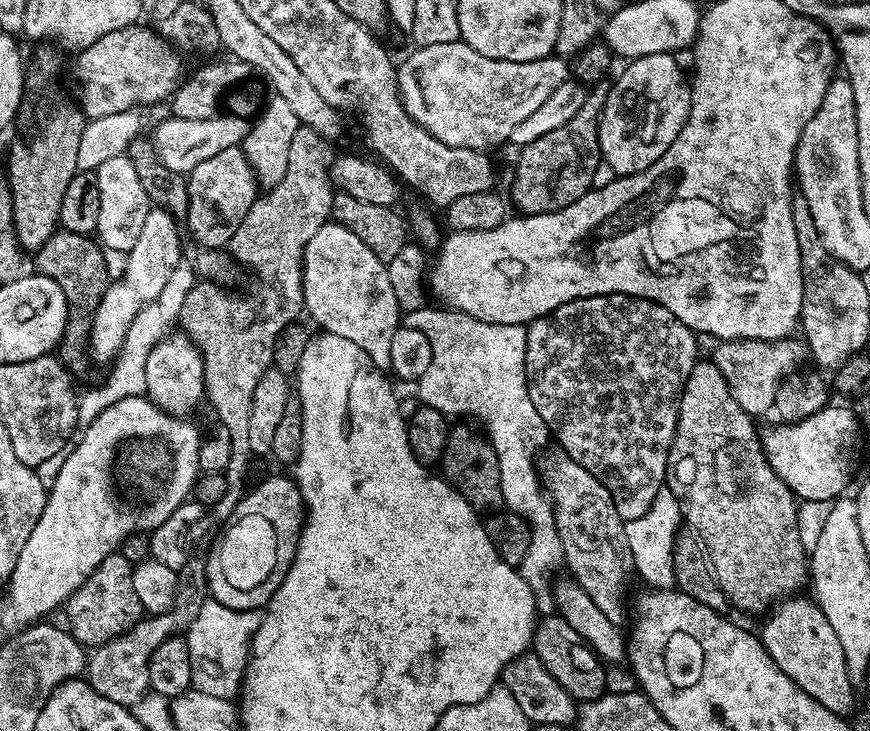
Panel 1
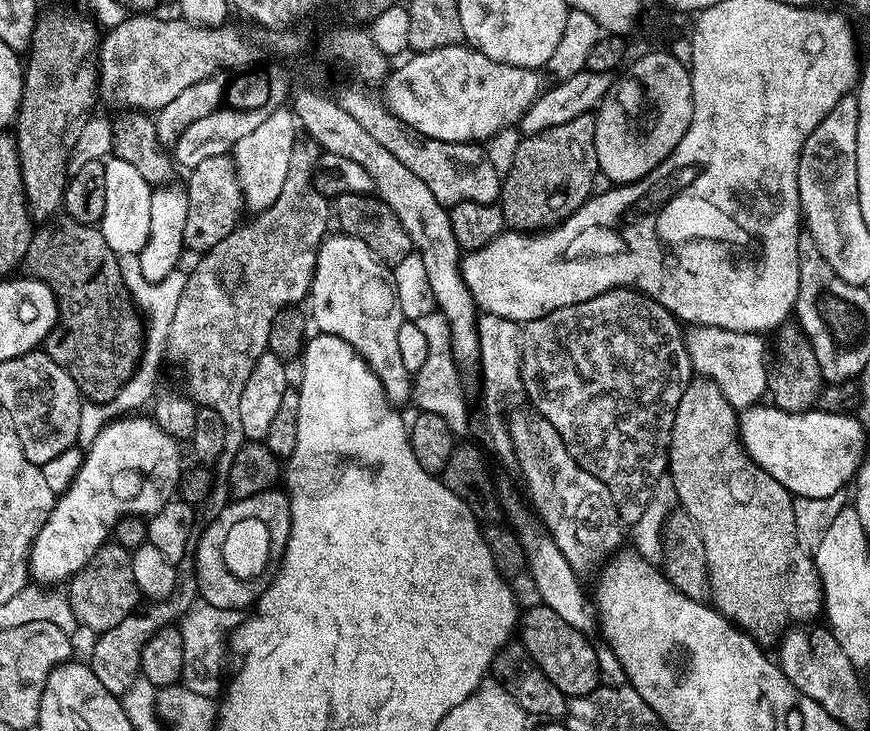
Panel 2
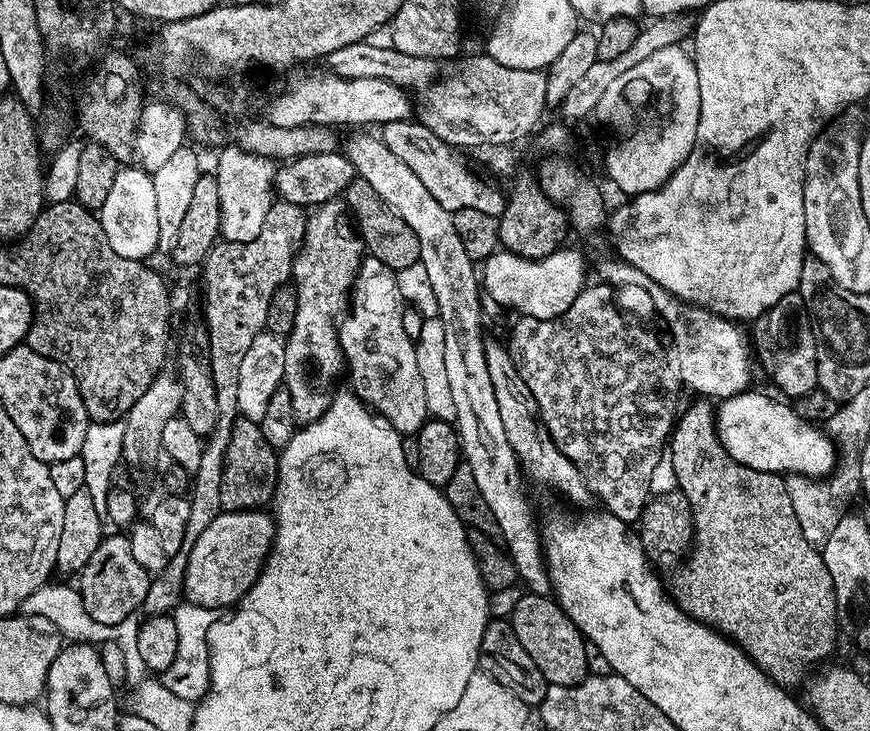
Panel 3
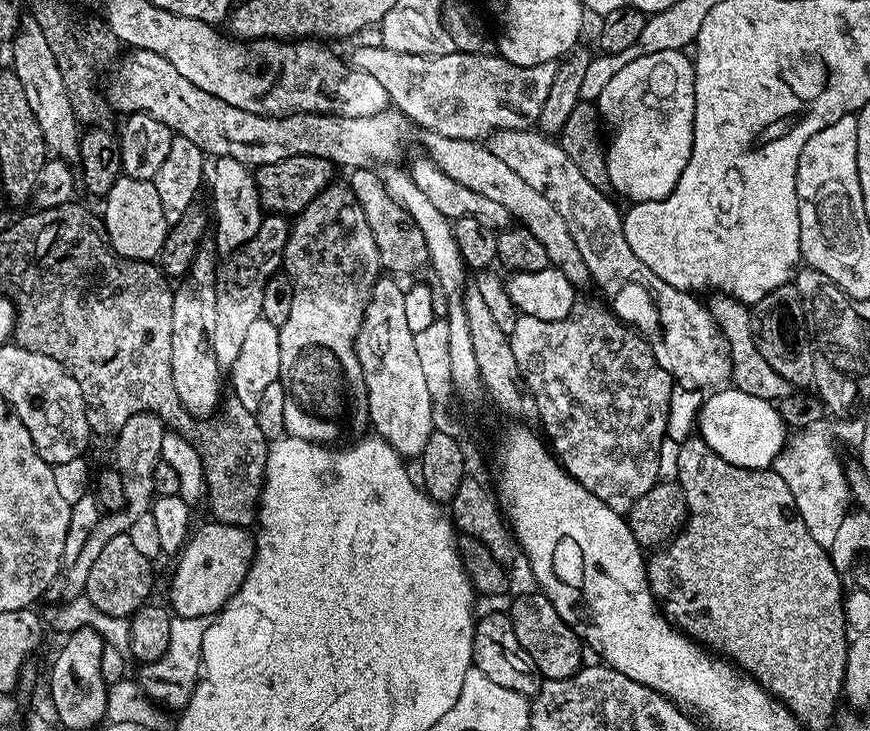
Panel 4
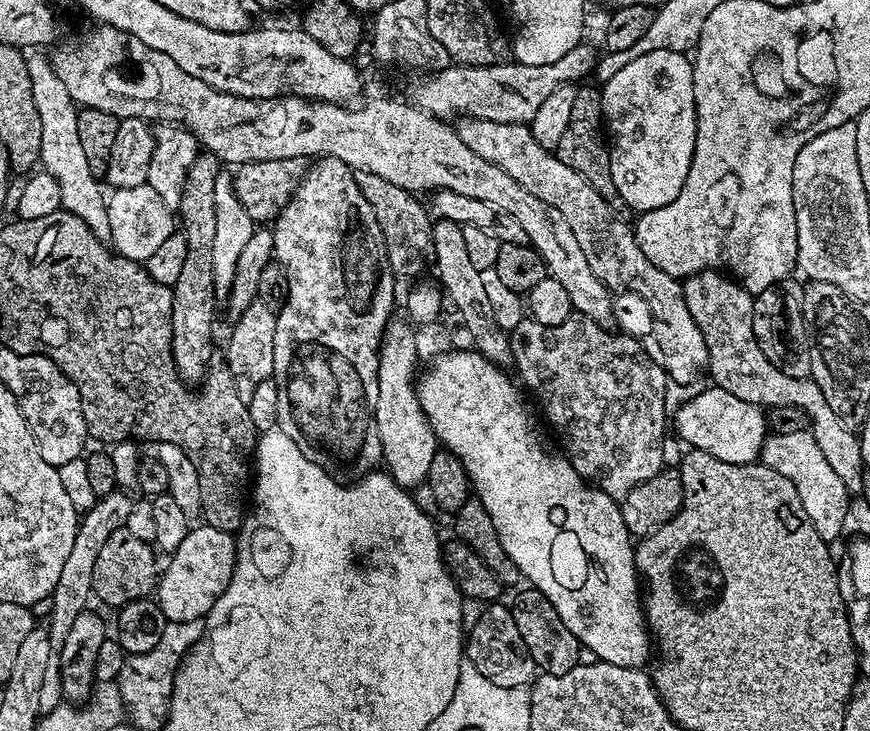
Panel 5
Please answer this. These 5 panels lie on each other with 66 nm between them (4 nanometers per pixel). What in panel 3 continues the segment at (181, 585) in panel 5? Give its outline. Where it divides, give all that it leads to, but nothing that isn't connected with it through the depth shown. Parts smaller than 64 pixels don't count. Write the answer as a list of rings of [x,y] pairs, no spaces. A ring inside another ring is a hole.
[[[267,511],[226,512],[214,518],[194,544],[186,565],[183,599],[203,608],[221,610],[239,605],[260,577],[264,561],[272,551],[272,539],[276,537],[276,522]]]

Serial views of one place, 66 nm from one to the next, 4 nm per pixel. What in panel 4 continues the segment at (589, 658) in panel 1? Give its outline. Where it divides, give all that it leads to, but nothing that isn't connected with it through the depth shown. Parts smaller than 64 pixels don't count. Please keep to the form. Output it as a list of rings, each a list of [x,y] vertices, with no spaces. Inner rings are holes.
[[[533,590],[533,592],[526,593],[525,596],[517,595],[512,601],[510,615],[514,634],[518,634],[518,642],[522,650],[527,654],[529,660],[534,662],[537,673],[544,680],[570,678],[574,673],[580,671],[582,641],[574,634],[570,626],[566,626],[566,622],[562,622],[558,610],[554,610],[554,606],[543,592]]]

